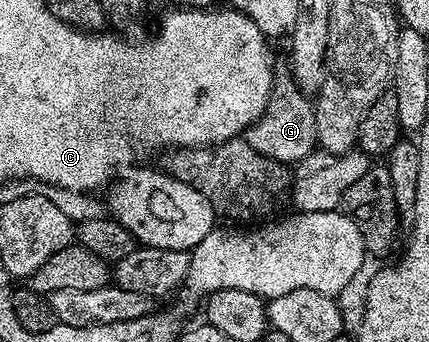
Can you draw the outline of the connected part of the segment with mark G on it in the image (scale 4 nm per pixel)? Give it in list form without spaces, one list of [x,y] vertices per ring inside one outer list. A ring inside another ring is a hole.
[[[294,82],[282,83],[272,90],[267,112],[246,132],[245,138],[249,146],[262,155],[276,159],[279,163],[297,165],[306,155],[316,150],[319,141],[315,104]]]

